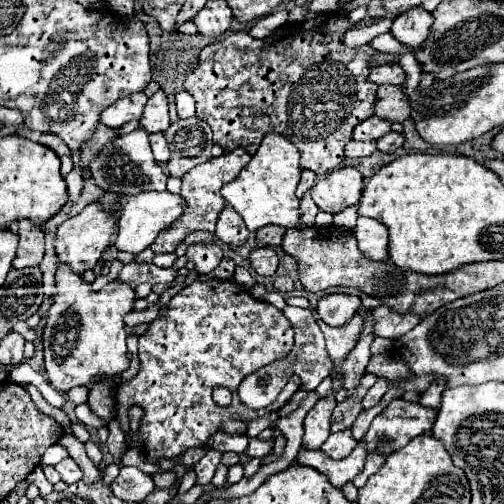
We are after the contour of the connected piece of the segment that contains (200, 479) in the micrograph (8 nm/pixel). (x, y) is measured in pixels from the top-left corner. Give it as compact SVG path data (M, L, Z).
M210 449L208 453L195 465L196 485L208 485L214 477L214 471L221 462L223 453Z

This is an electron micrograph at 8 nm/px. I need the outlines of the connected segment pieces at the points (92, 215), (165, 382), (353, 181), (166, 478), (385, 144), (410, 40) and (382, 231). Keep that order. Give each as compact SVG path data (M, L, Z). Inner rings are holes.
M94 201L90 205L86 205L76 217L70 217L68 221L64 221L60 227L58 227L58 235L56 235L56 255L60 261L64 263L70 263L72 269L76 273L84 273L86 269L92 269L102 251L110 245L110 237L114 235L116 231L116 217L114 213L106 211L102 207L102 203Z
M194 281L174 295L166 313L148 323L148 329L138 337L140 371L130 381L114 387L120 429L124 435L132 435L126 411L132 403L140 405L144 409L144 419L136 433L142 439L140 451L150 463L180 457L190 447L208 445L222 423L224 433L244 435L248 421L278 411L282 403L290 401L300 389L300 377L292 375L278 401L260 411L252 411L238 401L236 389L240 381L248 373L284 359L292 351L292 345L292 325L274 305L256 301L250 291L236 281ZM216 385L232 391L232 403L224 409L212 401L212 389Z
M354 167L334 169L312 187L312 199L320 211L338 213L360 201L362 187L362 175Z
M172 471L156 473L156 475L152 477L152 479L154 479L154 483L156 483L156 487L158 487L158 489L168 489L168 487L170 487L170 485L174 485L174 481L176 481L176 479L174 479L174 473L172 473Z
M390 131L388 135L380 137L376 145L378 145L378 149L380 149L380 151L384 151L384 153L392 153L392 151L396 151L402 143L404 143L404 133Z
M418 5L418 7L412 7L412 9L404 11L404 15L398 15L394 19L394 25L392 25L390 33L398 41L402 41L402 43L406 43L414 49L420 49L422 43L430 35L432 23L434 23L432 13L426 11L422 5Z
M358 217L354 227L358 249L370 261L384 261L388 257L388 227L370 217Z

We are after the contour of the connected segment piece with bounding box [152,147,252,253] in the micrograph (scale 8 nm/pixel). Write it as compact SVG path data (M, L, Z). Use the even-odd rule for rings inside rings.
M236 147L234 151L230 153L224 153L220 157L214 157L210 159L208 163L202 163L202 165L196 165L194 169L190 169L184 177L182 177L182 191L180 195L186 199L188 207L186 211L170 225L166 227L158 239L152 243L152 249L156 253L174 253L176 245L194 229L204 229L204 231L214 231L214 225L216 225L216 219L218 219L218 213L222 211L224 207L224 197L220 195L220 189L222 185L226 185L228 181L232 181L240 169L250 161L252 157L248 155L248 151L244 147Z

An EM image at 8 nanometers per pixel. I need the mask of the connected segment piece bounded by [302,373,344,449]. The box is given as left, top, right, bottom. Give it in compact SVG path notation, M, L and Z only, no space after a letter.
M336 373L332 377L332 393L318 399L318 403L314 405L314 409L310 409L310 413L304 419L304 439L302 439L302 447L304 449L320 449L320 445L328 439L330 435L330 417L332 411L336 407L336 393L342 389L342 375Z

